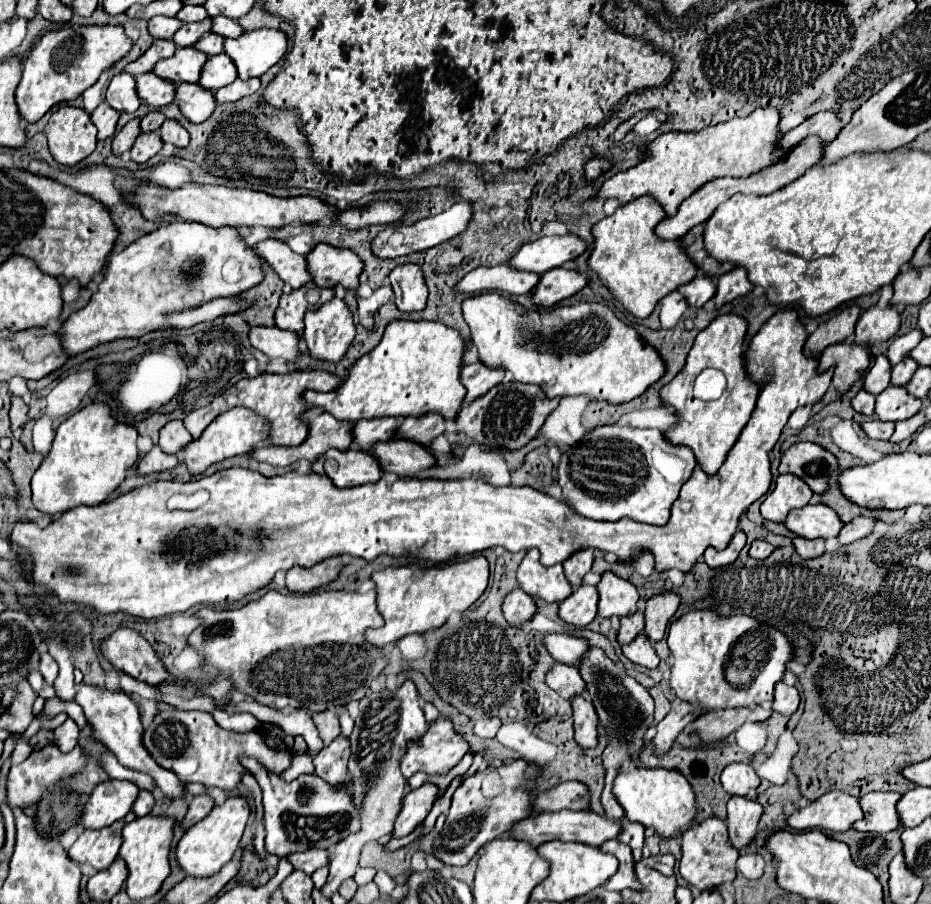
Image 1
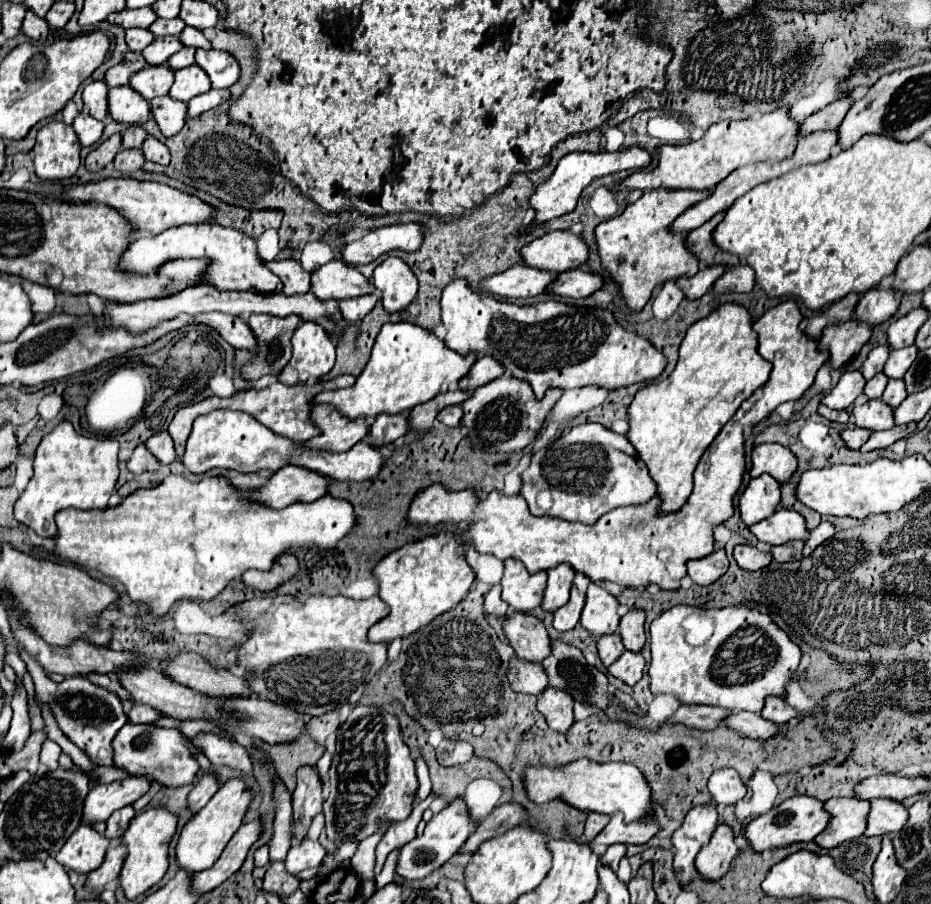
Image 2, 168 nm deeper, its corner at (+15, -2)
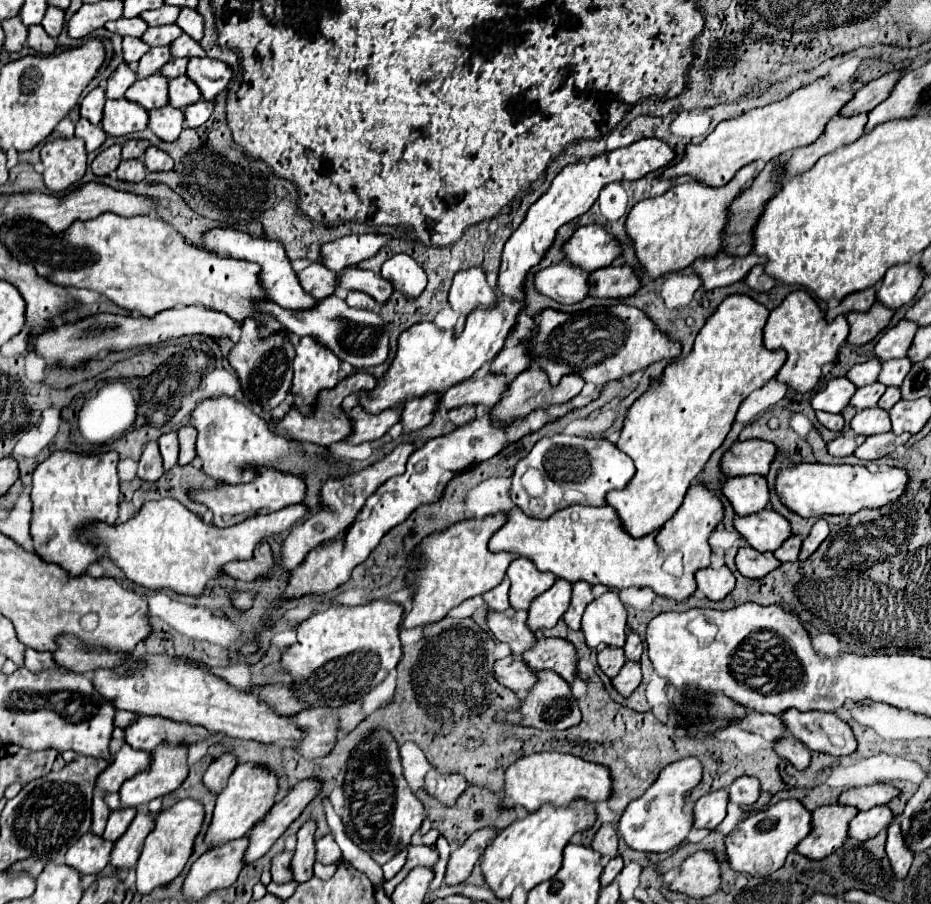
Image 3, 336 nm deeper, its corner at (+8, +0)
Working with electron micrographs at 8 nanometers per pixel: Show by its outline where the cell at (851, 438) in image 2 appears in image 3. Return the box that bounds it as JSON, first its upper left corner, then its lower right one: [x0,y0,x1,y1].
[827,436,859,456]

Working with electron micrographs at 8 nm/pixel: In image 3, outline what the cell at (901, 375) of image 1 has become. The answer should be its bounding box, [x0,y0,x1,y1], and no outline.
[851,382,887,410]

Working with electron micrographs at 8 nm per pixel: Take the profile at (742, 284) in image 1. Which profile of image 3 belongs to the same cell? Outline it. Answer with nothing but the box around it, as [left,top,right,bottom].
[743,266,775,292]

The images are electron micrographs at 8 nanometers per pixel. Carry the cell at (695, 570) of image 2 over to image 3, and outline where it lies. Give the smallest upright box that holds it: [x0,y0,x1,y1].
[695,566,735,600]

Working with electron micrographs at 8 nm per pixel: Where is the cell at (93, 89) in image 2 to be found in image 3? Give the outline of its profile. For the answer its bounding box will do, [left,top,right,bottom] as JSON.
[81,86,105,124]

